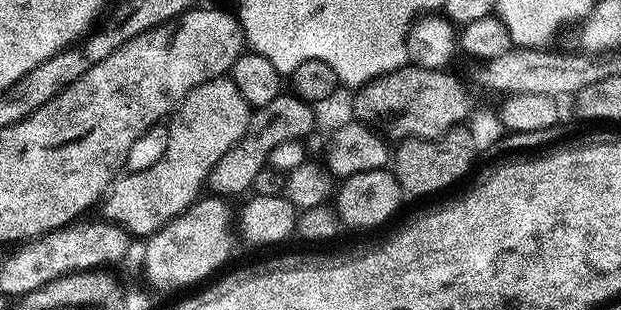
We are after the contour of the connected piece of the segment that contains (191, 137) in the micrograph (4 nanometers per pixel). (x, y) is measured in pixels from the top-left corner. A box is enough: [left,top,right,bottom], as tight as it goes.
[100,76,251,236]

